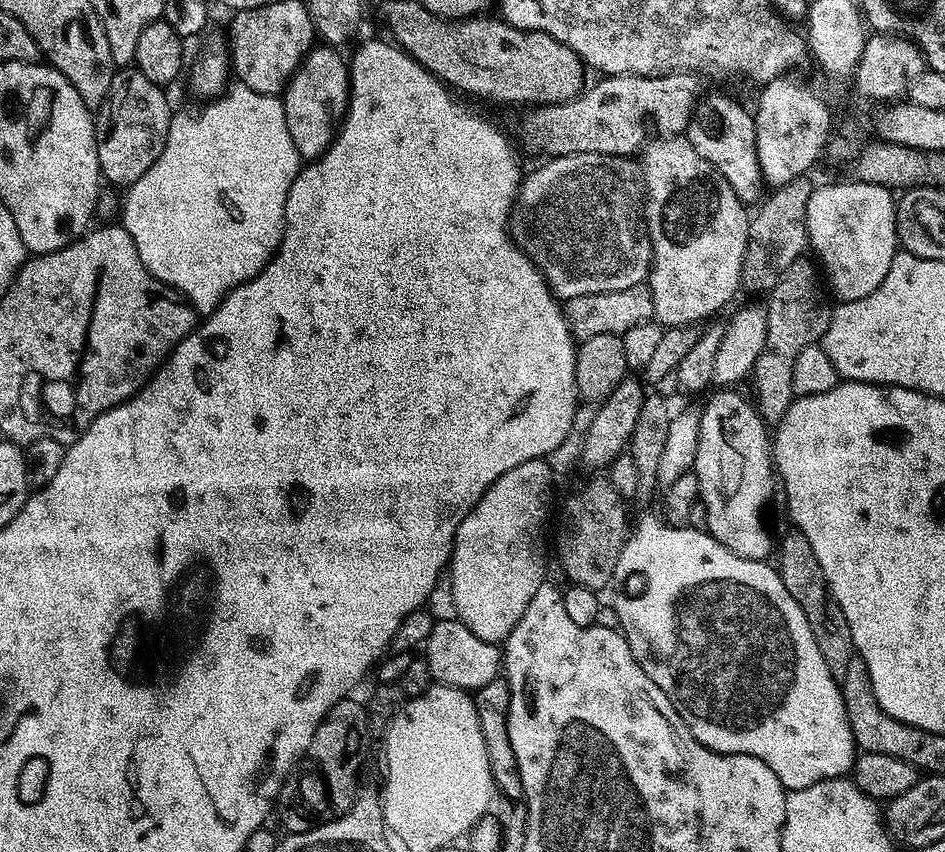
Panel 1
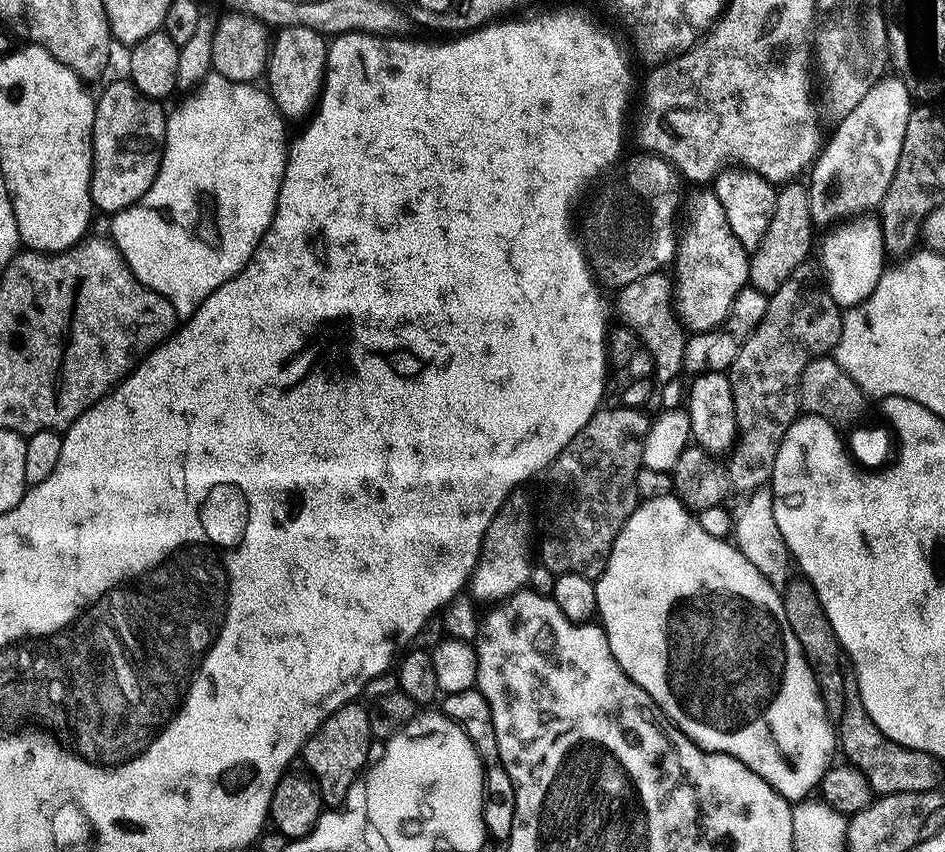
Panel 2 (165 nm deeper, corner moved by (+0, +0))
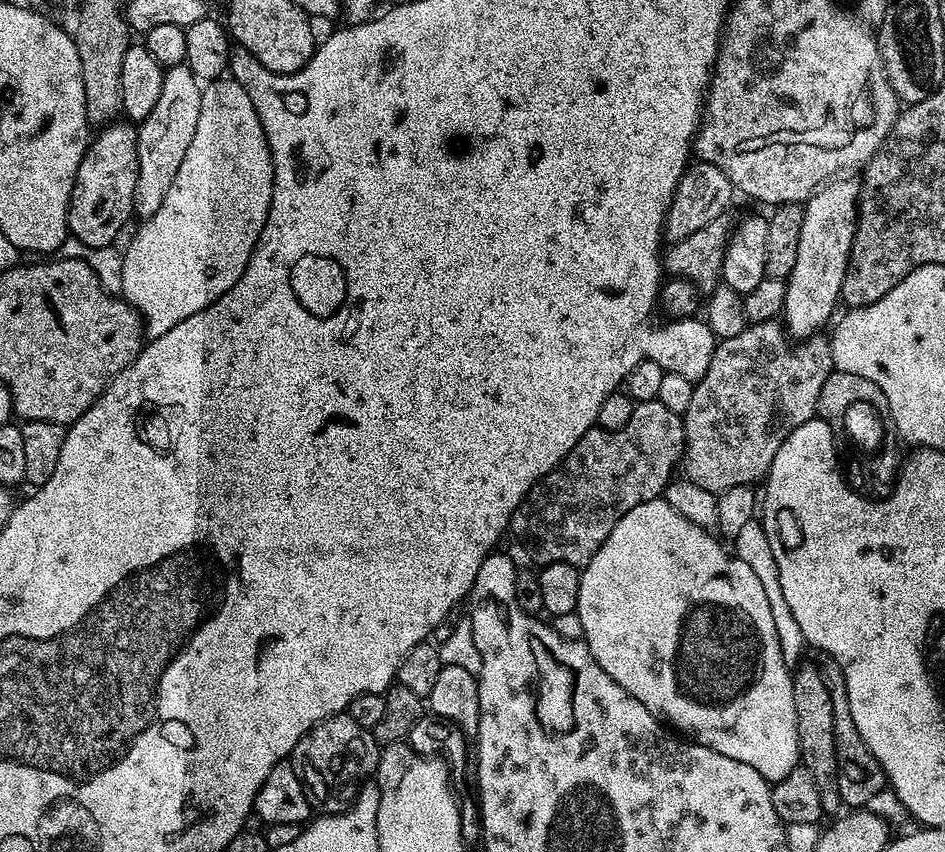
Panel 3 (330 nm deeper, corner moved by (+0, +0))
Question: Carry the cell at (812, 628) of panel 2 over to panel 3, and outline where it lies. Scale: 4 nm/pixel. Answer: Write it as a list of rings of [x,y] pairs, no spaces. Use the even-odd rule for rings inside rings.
[[[801,663],[795,669],[794,710],[798,714],[798,742],[800,743],[800,764],[810,770],[814,786],[820,795],[820,806],[825,813],[841,811],[842,801],[838,790],[838,758],[836,757],[836,735],[834,734],[834,706],[830,702],[828,684],[820,676],[815,663]]]

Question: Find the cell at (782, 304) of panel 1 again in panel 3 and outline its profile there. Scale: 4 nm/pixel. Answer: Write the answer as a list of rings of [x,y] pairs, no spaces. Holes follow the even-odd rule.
[[[765,320],[763,322],[752,322],[744,327],[742,334],[734,334],[734,338],[726,338],[725,340],[720,340],[716,345],[714,350],[714,358],[710,362],[710,370],[706,370],[706,374],[702,374],[700,380],[695,381],[694,384],[694,398],[690,398],[690,410],[686,410],[682,417],[684,421],[684,454],[682,457],[682,468],[685,468],[687,479],[693,480],[698,486],[702,486],[702,490],[710,490],[714,493],[722,493],[726,490],[730,490],[730,486],[746,486],[747,484],[756,486],[761,483],[767,477],[770,466],[774,462],[774,454],[778,454],[778,446],[782,446],[782,442],[786,442],[786,438],[790,438],[790,434],[794,430],[798,430],[798,426],[802,426],[802,422],[813,419],[816,416],[816,407],[818,406],[818,394],[822,394],[822,382],[826,382],[826,378],[830,378],[832,373],[832,345],[827,339],[823,340],[823,335],[817,334],[815,336],[810,336],[806,340],[801,340],[799,342],[793,343],[791,339],[786,335],[785,329],[781,327],[776,320]]]

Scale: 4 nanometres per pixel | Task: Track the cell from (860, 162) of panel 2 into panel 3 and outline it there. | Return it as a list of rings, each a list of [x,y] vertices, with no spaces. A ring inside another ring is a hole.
[[[836,178],[816,189],[816,192],[804,204],[804,221],[802,234],[798,237],[798,258],[794,261],[794,270],[790,270],[786,281],[786,298],[782,324],[787,335],[793,341],[806,340],[821,331],[820,327],[833,319],[832,311],[836,304],[841,303],[840,291],[846,278],[848,259],[852,256],[852,243],[856,237],[856,221],[860,215],[860,185],[861,181],[848,180],[852,178]]]

